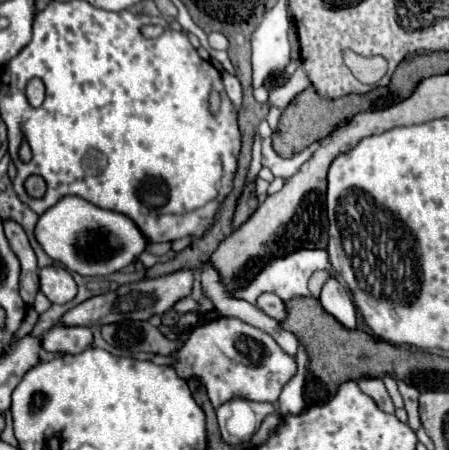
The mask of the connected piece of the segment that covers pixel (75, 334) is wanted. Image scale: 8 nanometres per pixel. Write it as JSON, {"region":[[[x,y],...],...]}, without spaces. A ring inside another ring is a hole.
{"region":[[[55,324],[49,332],[43,334],[43,348],[47,352],[63,352],[63,354],[79,354],[87,350],[93,342],[91,328],[85,326],[63,326]]]}

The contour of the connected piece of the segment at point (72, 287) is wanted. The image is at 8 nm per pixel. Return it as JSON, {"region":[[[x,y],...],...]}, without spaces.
{"region":[[[47,266],[39,270],[41,280],[41,292],[53,302],[53,304],[65,304],[75,298],[77,284],[73,276],[63,266]]]}

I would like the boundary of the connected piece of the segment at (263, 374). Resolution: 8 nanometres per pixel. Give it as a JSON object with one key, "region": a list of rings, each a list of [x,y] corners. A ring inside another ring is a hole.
{"region":[[[215,318],[197,326],[187,344],[173,356],[177,358],[177,364],[173,366],[181,378],[197,376],[205,382],[209,400],[215,408],[233,398],[277,402],[283,386],[297,372],[295,356],[283,352],[267,332],[239,318]]]}

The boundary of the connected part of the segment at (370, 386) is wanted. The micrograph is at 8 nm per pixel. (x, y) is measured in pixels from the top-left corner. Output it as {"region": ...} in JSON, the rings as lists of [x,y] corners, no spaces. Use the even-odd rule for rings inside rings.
{"region":[[[361,378],[357,382],[357,386],[361,388],[363,394],[367,394],[369,398],[375,400],[375,404],[379,406],[379,410],[383,410],[383,412],[395,412],[393,402],[391,402],[391,398],[387,394],[387,388],[385,388],[385,384],[379,378]]]}

